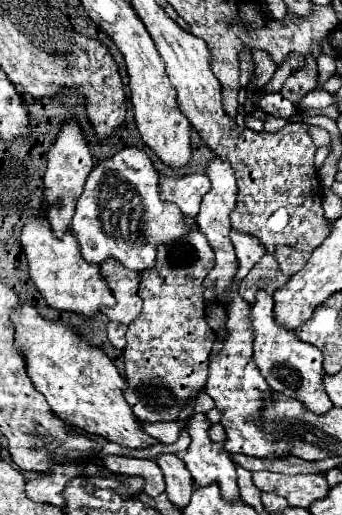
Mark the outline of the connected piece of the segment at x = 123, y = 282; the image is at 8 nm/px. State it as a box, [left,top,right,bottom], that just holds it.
[101,261,141,325]

